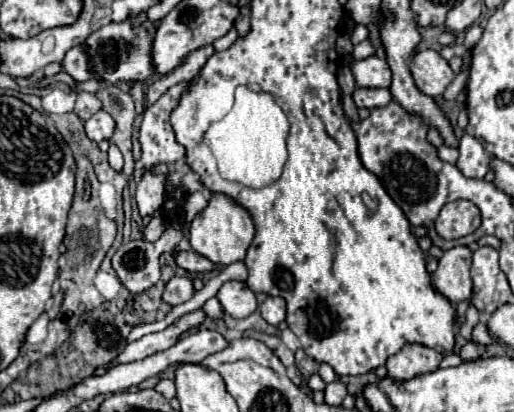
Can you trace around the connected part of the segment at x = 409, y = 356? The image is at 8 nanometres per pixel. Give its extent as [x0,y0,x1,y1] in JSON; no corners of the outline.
[385,343,443,381]

